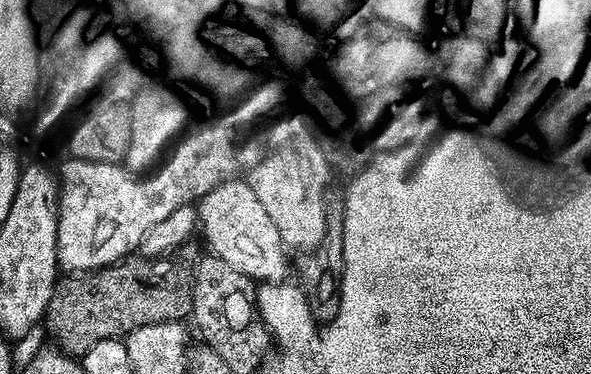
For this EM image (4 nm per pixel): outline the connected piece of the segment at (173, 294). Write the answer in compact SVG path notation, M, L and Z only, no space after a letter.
M129 256L121 258L118 262L111 262L109 266L103 266L100 270L90 270L87 272L77 273L75 276L64 276L57 281L56 291L50 296L50 304L44 313L43 329L48 329L48 334L53 338L55 345L63 350L65 354L73 356L82 356L94 344L98 344L98 340L110 340L111 338L119 338L121 340L127 338L130 332L134 332L134 328L142 328L146 324L166 324L167 322L178 322L187 319L192 313L192 279L194 277L194 266L190 261L184 258L176 258L180 256L165 256L162 258L141 258L139 256Z

